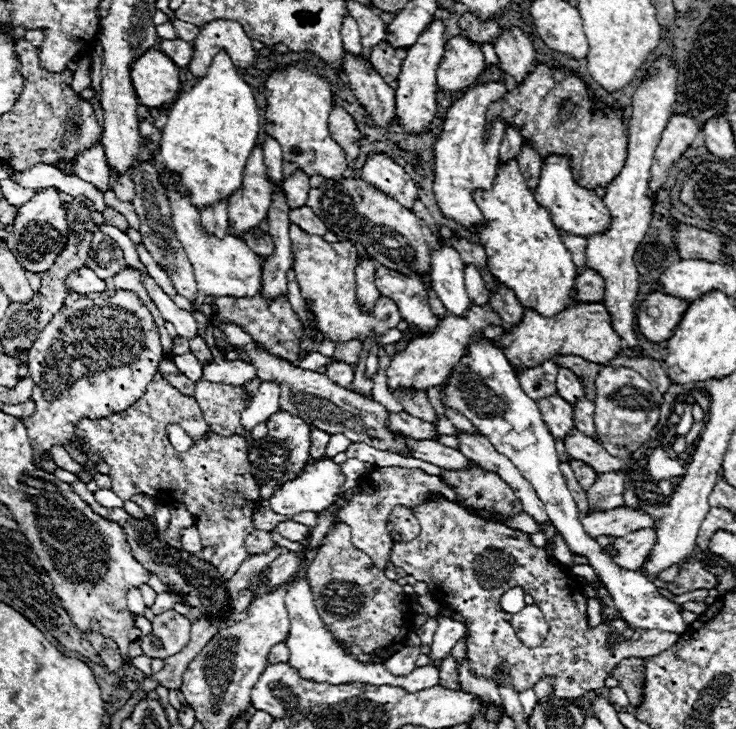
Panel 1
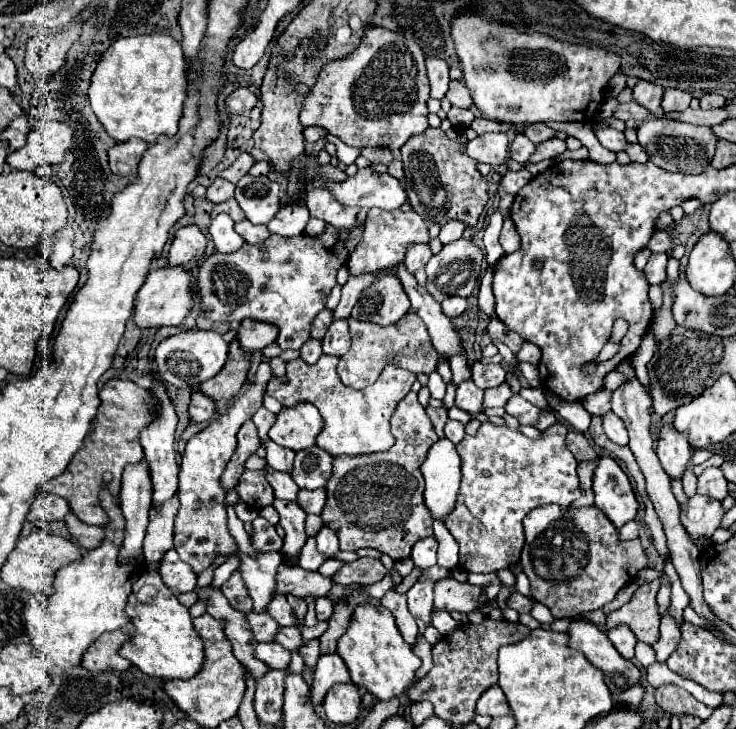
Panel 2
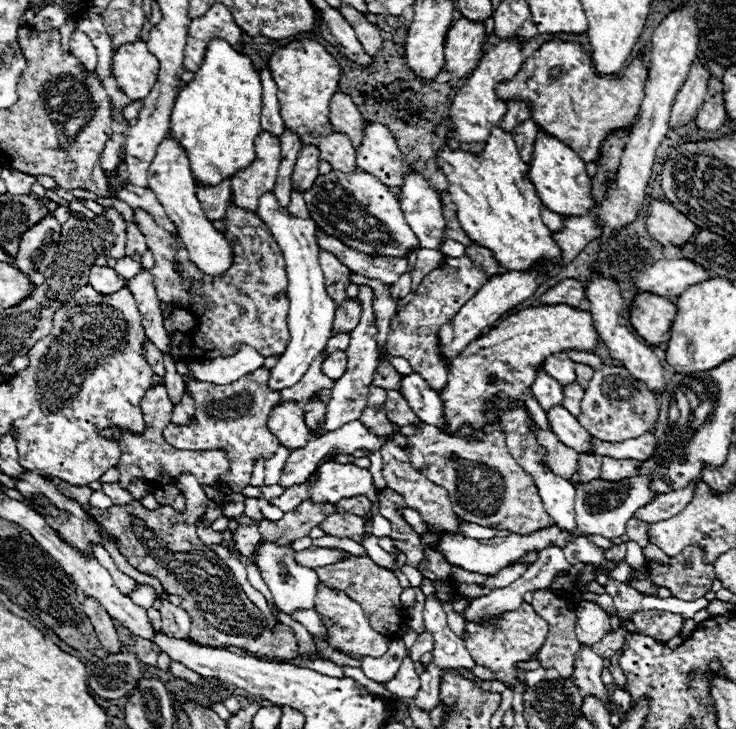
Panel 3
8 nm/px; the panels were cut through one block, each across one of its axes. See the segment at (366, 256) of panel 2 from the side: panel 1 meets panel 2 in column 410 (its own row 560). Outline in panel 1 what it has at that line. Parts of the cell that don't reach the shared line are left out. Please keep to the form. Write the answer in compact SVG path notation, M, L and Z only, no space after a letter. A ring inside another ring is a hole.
M164 378L148 384L144 396L122 414L112 414L100 420L82 420L78 434L84 436L110 466L112 492L122 500L134 494L162 498L168 504L184 502L196 520L202 546L214 546L212 564L224 580L230 580L238 566L250 556L244 550L244 538L254 530L252 514L260 500L260 488L250 474L246 458L246 440L242 436L214 436L202 418L202 410L192 396L180 394ZM166 426L182 426L196 444L186 452L176 452L166 436Z

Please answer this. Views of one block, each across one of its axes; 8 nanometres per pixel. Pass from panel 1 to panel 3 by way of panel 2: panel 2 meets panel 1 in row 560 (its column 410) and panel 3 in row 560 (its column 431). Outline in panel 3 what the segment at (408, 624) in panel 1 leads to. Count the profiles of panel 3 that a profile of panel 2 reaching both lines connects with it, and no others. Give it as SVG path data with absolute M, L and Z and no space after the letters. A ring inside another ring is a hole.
M348 556L336 564L328 564L328 566L314 568L320 582L326 584L328 588L336 590L336 592L344 592L348 594L354 602L360 604L360 608L364 610L364 616L370 620L370 626L376 628L376 632L394 638L404 620L402 620L402 602L400 602L400 594L402 588L398 584L398 578L390 572L380 568L370 556Z

